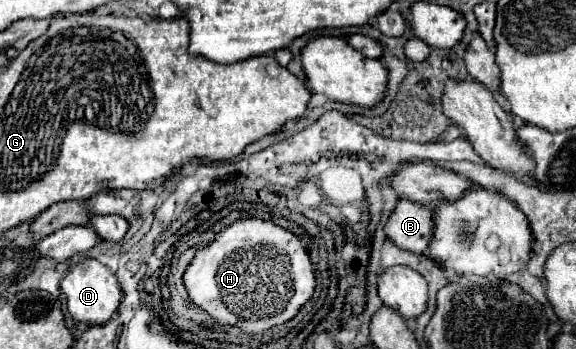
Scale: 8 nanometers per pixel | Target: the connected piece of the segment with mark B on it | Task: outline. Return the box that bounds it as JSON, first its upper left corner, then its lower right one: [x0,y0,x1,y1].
[386,199,434,253]

